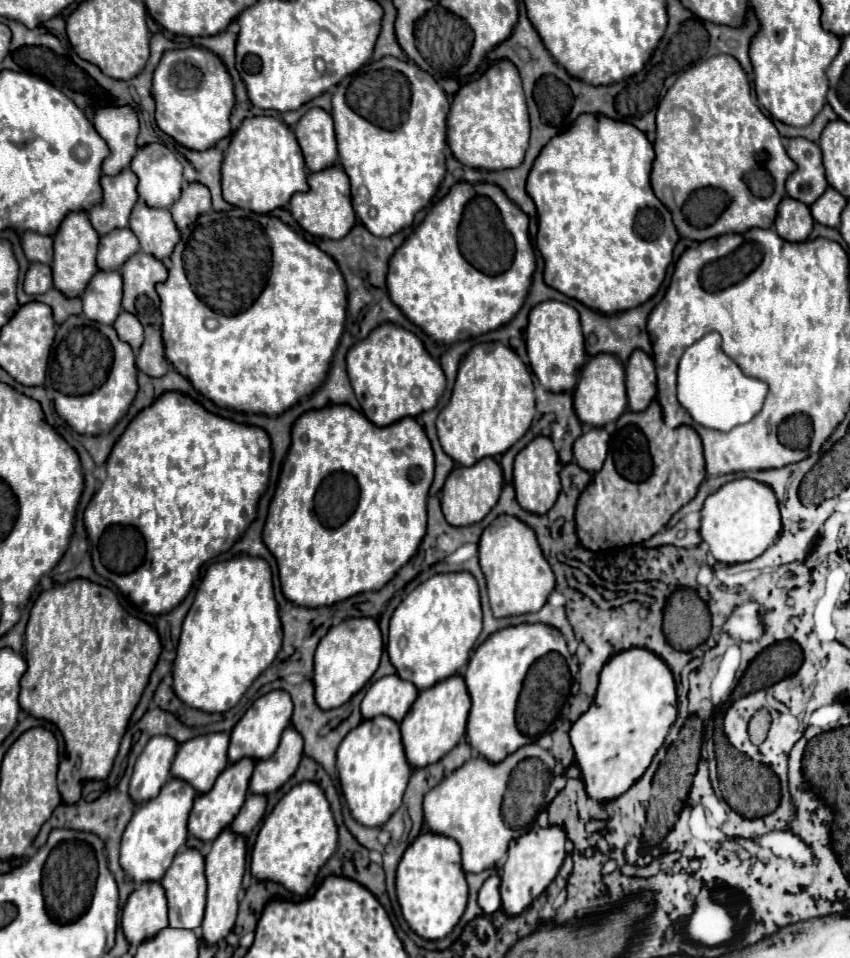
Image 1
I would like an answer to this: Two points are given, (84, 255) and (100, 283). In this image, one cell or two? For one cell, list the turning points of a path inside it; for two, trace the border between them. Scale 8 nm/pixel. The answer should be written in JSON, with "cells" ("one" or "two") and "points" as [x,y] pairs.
{"cells":"two","points":[[80,298],[82,296],[82,293],[85,293],[86,285],[89,285],[91,278],[93,278],[94,276],[94,273],[97,273],[98,271]]}

